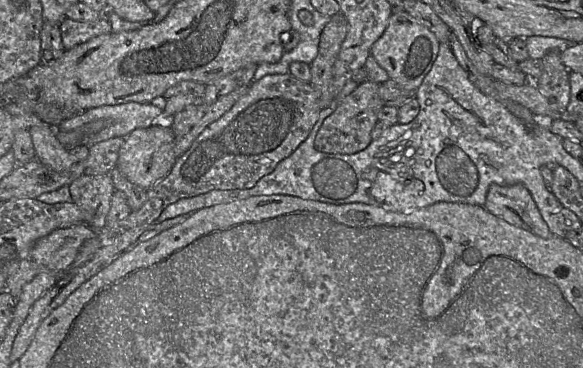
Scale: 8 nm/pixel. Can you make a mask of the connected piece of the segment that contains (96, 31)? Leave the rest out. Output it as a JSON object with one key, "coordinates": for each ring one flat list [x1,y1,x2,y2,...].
{"coordinates":[[66,17,59,24,59,29,65,50,69,50,93,37,112,32,110,23,100,18,92,22,81,22]]}

